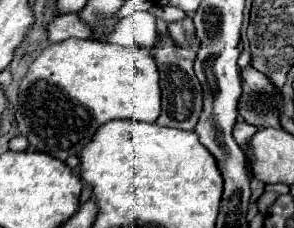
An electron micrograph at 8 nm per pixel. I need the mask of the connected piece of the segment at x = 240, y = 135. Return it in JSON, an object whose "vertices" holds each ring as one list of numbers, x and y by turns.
{"vertices":[[236,122,234,126,234,140,242,146,242,150,246,150,246,142,250,140,250,136,256,132,258,128,248,124,248,122]]}

